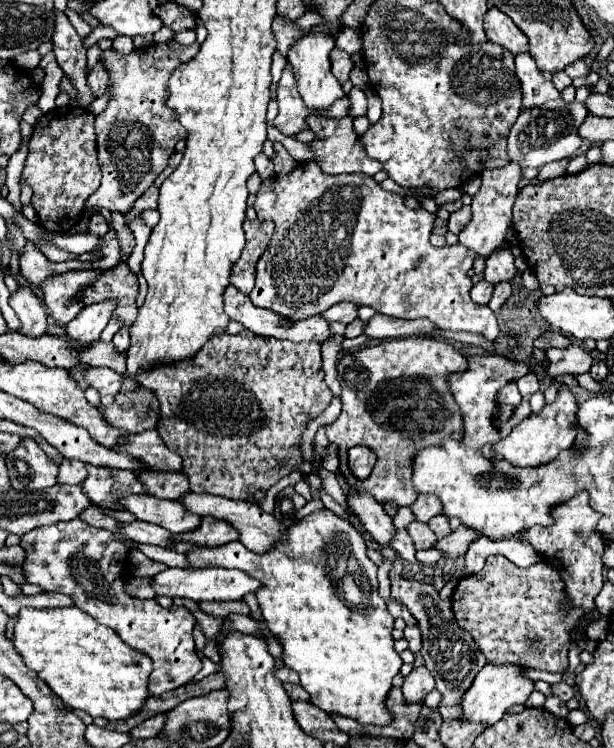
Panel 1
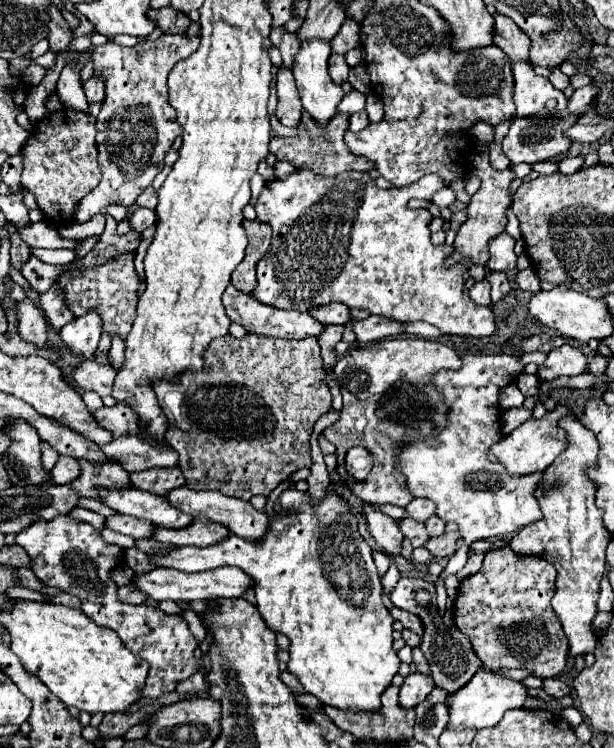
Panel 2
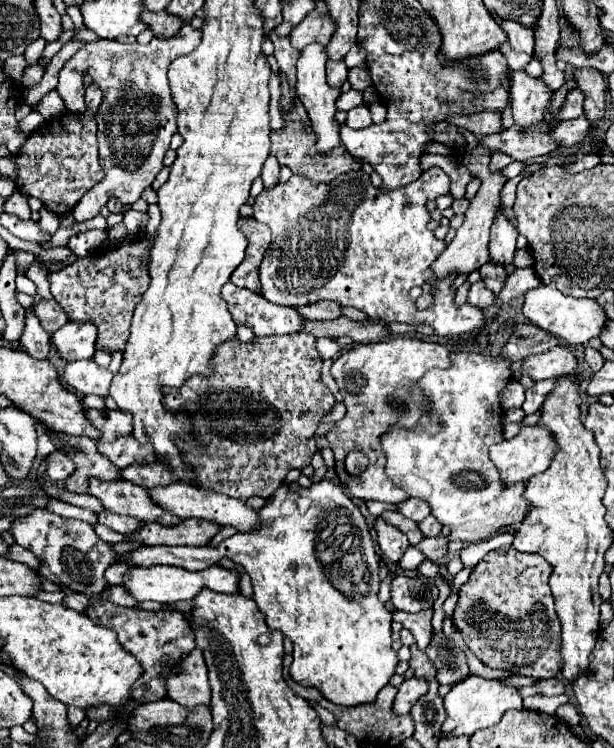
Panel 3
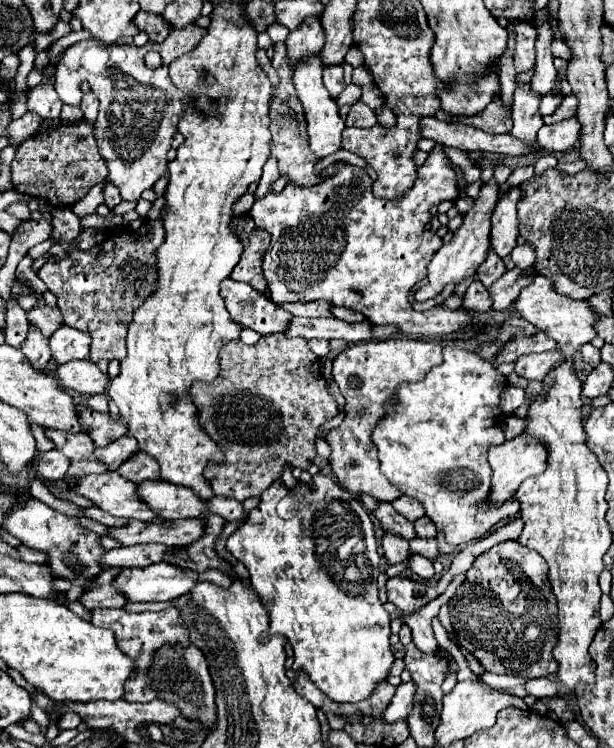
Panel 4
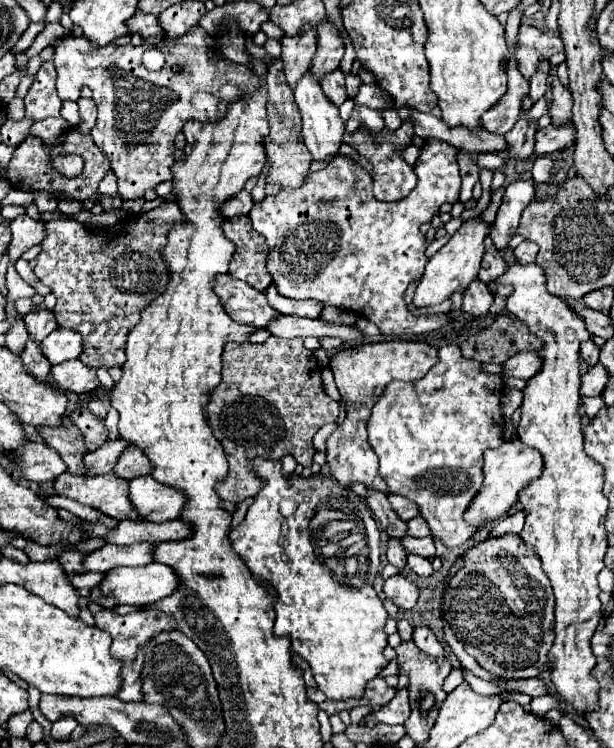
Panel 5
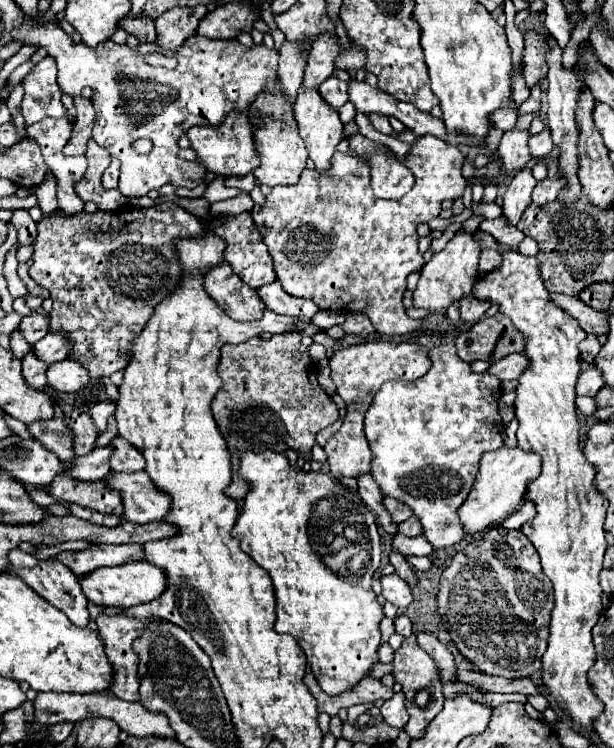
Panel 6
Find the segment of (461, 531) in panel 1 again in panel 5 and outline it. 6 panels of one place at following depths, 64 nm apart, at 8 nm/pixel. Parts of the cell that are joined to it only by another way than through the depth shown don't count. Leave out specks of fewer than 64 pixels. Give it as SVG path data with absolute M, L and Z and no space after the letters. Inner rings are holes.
M404 536L404 538L400 538L400 542L406 548L406 552L410 552L410 554L418 554L418 556L424 556L424 558L432 558L434 556L434 542L432 542L432 538Z

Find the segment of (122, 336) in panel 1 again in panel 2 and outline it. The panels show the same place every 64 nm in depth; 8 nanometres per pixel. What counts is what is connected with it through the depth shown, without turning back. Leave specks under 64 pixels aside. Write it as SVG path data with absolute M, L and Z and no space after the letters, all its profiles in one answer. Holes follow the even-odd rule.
M114 338L111 342L109 354L111 366L118 371L125 360L125 340L122 340L122 338Z

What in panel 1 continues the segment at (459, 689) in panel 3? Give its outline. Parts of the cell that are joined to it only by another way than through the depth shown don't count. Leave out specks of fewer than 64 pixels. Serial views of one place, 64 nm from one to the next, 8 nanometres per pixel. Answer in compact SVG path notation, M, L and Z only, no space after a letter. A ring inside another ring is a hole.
M486 664L474 678L472 686L468 688L468 692L464 692L460 708L462 708L462 720L464 722L476 722L476 724L484 724L484 726L492 726L496 724L508 708L516 706L516 704L524 704L530 696L530 692L534 690L532 680L526 680L520 676L522 668L518 666L492 666Z

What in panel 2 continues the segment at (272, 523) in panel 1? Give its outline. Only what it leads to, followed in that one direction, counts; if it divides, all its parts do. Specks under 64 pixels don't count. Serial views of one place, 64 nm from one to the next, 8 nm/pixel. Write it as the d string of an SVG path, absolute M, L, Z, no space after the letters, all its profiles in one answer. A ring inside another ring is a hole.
M188 486L184 488L174 488L172 492L168 492L166 500L174 506L174 508L180 508L180 512L186 512L194 518L208 518L208 520L214 520L214 522L220 522L222 526L226 526L232 534L236 536L242 536L246 540L260 540L266 530L268 530L268 516L266 512L258 512L250 502L244 502L244 500L236 500L236 498L230 498L230 496L224 496L220 492L196 492Z

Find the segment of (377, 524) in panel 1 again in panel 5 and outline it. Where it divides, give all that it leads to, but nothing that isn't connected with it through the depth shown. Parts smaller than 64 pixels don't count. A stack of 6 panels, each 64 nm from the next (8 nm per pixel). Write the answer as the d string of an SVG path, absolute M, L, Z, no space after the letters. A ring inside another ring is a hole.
M392 538L392 540L388 542L388 552L386 552L386 556L388 556L388 562L390 562L390 564L394 564L400 572L404 572L404 568L406 568L406 550L402 548L400 540Z

